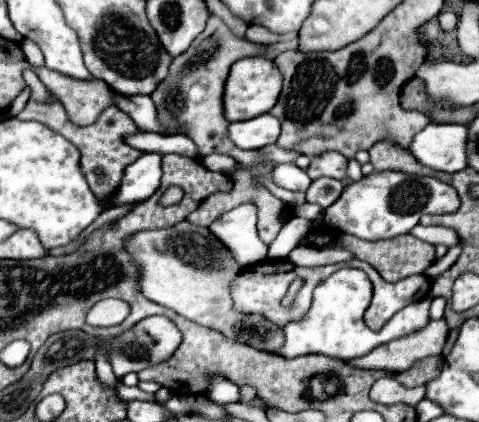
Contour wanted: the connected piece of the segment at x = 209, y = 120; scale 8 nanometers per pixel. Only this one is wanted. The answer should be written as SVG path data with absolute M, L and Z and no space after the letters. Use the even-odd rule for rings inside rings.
M210 16L204 32L192 42L192 46L184 54L174 58L168 78L152 94L152 100L158 108L158 120L166 128L188 126L188 136L196 142L196 146L200 148L200 154L212 154L212 152L228 154L236 162L246 164L246 166L256 164L256 162L268 162L268 160L294 162L300 156L294 150L280 148L278 144L266 146L260 150L240 150L228 136L230 122L224 118L222 96L224 96L224 84L226 84L228 72L230 72L230 66L240 58L260 56L264 50L266 50L266 46L248 42L246 38L238 38L234 32L230 32L230 28L218 16ZM194 86L202 86L202 94L204 94L202 98L194 98L190 94L190 90Z

